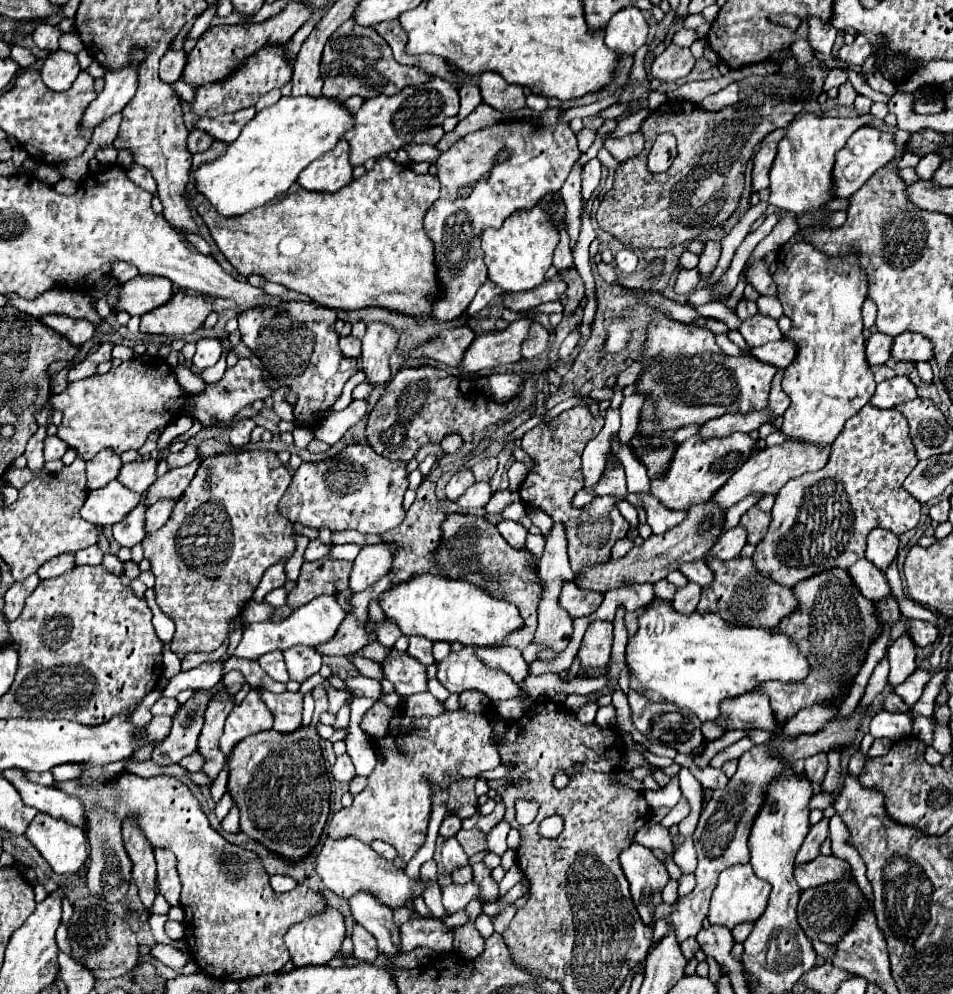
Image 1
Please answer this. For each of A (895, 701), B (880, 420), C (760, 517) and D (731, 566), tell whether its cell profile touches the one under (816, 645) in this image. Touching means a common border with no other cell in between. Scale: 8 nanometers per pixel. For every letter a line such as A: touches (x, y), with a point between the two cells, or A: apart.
A: apart
B: touches (817, 573)
C: apart
D: touches (789, 613)

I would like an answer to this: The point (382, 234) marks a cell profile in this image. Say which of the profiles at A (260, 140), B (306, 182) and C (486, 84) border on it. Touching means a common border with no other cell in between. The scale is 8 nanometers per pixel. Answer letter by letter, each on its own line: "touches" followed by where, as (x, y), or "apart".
A: touches (246, 211)
B: touches (323, 191)
C: apart

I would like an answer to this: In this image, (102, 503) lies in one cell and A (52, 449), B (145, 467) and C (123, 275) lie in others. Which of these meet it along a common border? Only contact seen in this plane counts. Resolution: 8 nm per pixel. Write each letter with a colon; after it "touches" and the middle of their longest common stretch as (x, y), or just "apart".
A: apart
B: touches (127, 487)
C: apart

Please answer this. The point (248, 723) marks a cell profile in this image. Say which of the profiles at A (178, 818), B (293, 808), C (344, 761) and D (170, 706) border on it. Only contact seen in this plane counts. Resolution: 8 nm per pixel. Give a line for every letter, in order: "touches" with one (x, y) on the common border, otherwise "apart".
A: apart
B: touches (246, 737)
C: apart
D: apart

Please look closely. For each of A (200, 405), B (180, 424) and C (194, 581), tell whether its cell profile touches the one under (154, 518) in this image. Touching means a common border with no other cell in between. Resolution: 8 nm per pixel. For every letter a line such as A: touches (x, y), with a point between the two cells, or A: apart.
A: apart
B: apart
C: touches (166, 521)

